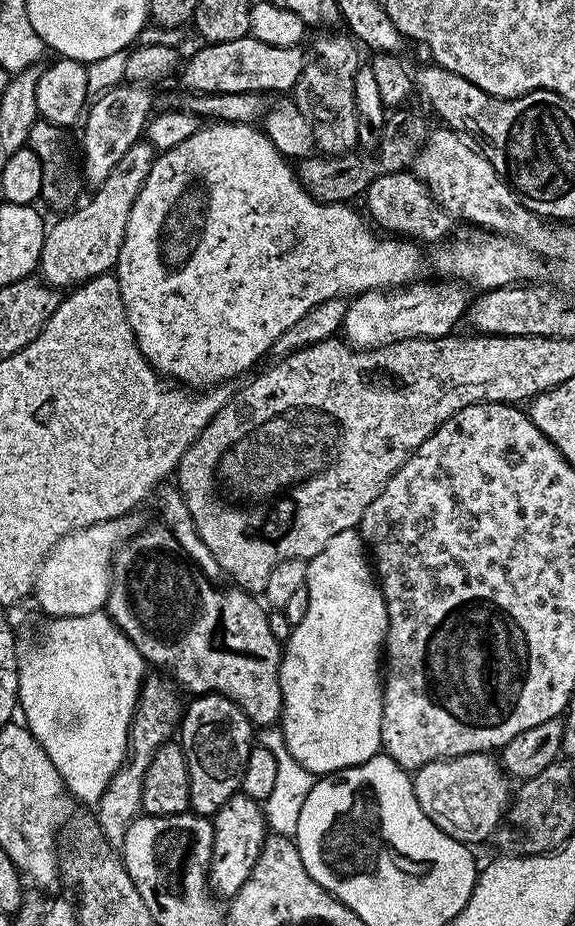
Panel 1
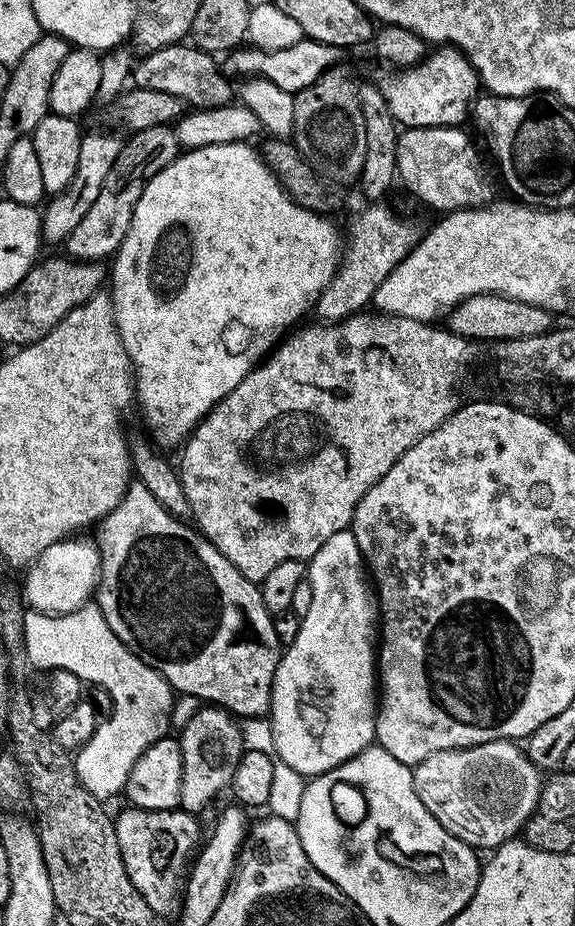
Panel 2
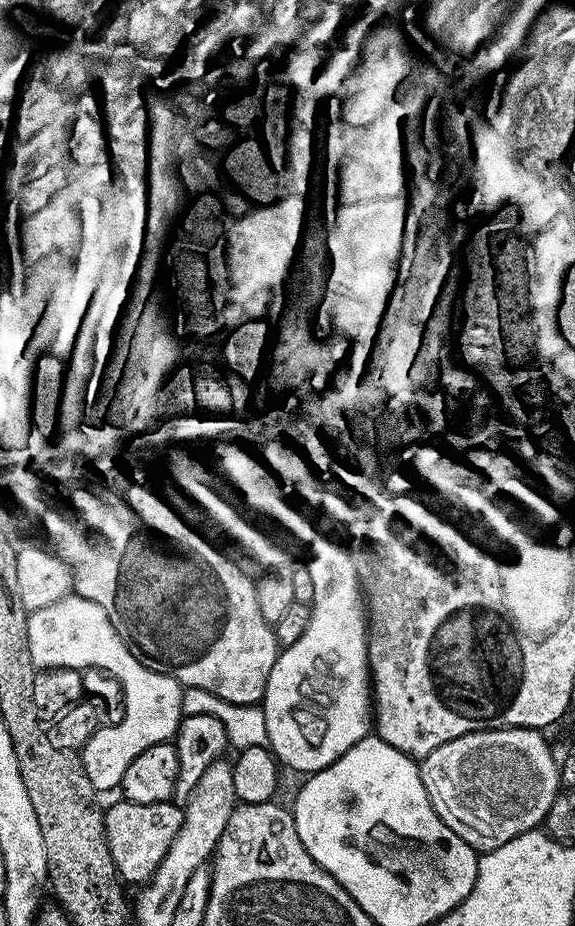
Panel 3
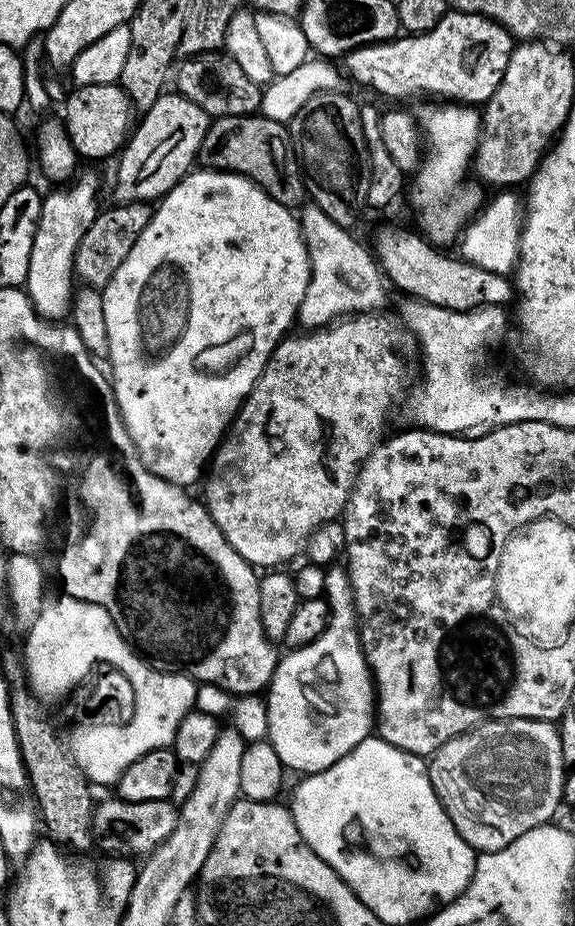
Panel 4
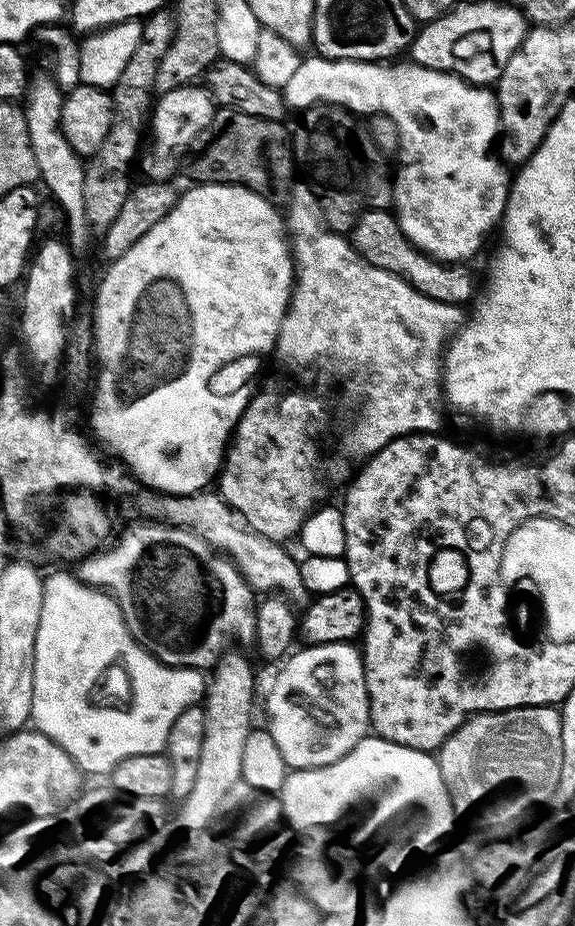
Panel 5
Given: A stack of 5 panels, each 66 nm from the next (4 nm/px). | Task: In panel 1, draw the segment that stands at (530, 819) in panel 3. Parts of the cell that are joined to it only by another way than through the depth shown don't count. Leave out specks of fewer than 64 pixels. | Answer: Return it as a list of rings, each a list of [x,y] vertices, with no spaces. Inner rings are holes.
[[[475,752],[451,759],[435,760],[413,775],[412,789],[418,804],[436,826],[456,841],[469,846],[495,835],[514,798],[511,777],[491,753]]]

